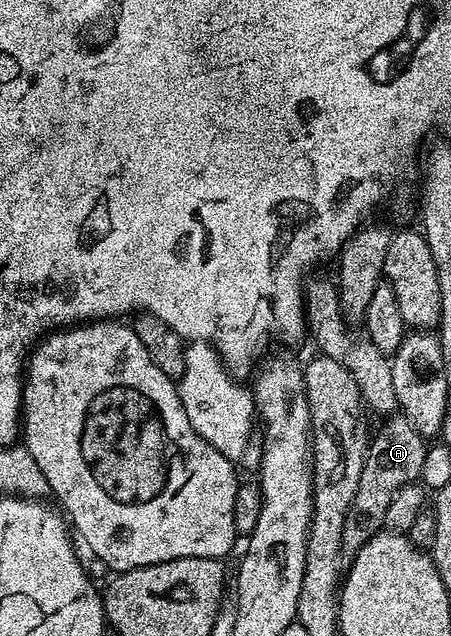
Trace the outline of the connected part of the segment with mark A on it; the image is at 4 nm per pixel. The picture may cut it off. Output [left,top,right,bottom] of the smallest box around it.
[341,415,428,559]

